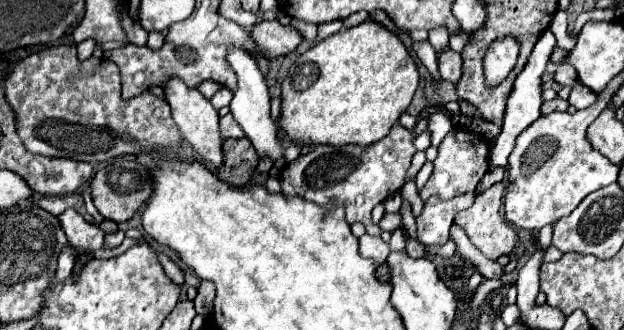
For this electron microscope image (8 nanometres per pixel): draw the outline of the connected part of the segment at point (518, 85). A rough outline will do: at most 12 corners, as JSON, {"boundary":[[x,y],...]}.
{"boundary":[[542,32],[508,98],[490,166],[506,166],[514,138],[540,118],[541,76],[556,46]]}

